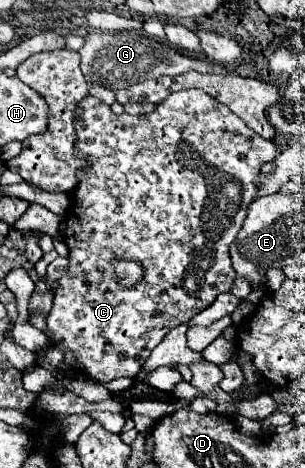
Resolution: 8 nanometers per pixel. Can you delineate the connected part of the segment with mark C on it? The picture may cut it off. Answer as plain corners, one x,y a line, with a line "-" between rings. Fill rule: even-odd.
187,89
171,93
163,103
157,105
157,109
149,115
115,115
105,103
101,103
97,97
85,97
79,107
75,109
75,129
77,129
77,153
91,157
91,167
79,173
79,185
75,189
73,205
67,213
67,229
65,229
65,243
69,245
69,271
65,277
59,279
59,287
53,291
53,307
47,317
47,335
49,345
57,347
65,355
67,365
75,365
81,361
81,371
89,375
91,379
99,383
113,381
117,377
135,377
139,369
143,367
143,361
149,357
149,353
163,341
163,337
175,329
181,323
187,323
193,315
207,309
219,293
229,293
235,283
235,269
229,259
229,245
237,237
249,203
257,197
257,185
259,185
259,169
267,161
275,161
277,147
273,141
263,139
253,129
245,125
241,117
237,117
225,103
219,103
215,97
207,95
199,89
-
115,259
135,259
137,263
143,263
143,279
135,283
135,287
119,287
119,279
115,279
115,269
111,263

